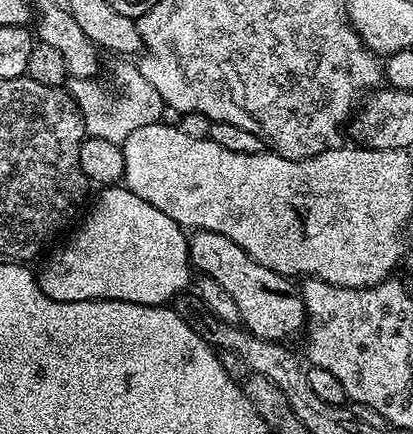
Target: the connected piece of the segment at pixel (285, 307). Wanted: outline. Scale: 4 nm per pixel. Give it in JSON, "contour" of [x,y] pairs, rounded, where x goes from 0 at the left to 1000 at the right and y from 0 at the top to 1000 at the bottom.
{"contour":[[[467,530],[455,546],[455,578],[462,613],[487,636],[523,643],[523,652],[533,652],[533,661],[562,680],[562,698],[571,698],[571,717],[581,717],[586,728],[584,747],[603,767],[615,767],[630,781],[692,790],[705,783],[700,776],[719,767],[724,774],[734,765],[741,710],[705,641],[620,606],[588,574],[571,569],[562,551],[523,532]]]}

